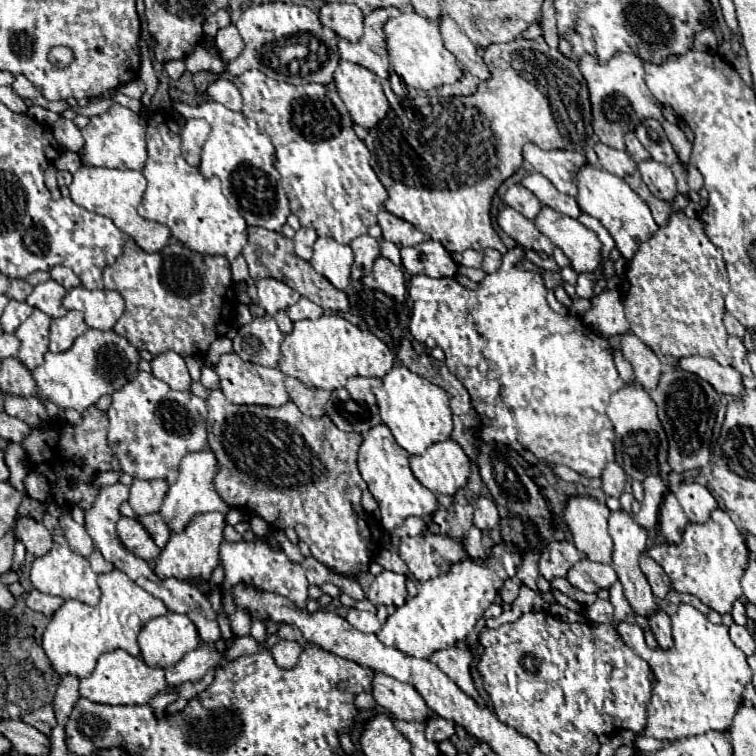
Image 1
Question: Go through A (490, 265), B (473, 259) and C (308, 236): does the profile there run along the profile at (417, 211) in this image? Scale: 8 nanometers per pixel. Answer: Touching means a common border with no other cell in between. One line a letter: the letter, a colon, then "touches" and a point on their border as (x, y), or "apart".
A: touches (495, 249)
B: touches (471, 249)
C: apart

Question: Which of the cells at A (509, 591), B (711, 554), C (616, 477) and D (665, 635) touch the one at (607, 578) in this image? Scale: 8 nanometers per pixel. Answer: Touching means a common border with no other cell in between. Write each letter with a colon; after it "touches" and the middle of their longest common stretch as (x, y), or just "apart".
A: apart
B: apart
C: apart
D: apart

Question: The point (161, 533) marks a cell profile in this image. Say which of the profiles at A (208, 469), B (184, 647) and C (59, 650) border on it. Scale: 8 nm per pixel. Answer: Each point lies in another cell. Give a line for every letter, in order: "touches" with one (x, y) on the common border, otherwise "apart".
A: touches (164, 523)
B: apart
C: apart

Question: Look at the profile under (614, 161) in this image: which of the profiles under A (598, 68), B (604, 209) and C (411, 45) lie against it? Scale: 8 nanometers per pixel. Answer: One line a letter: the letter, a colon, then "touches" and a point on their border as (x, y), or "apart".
A: touches (609, 145)
B: touches (611, 172)
C: apart

